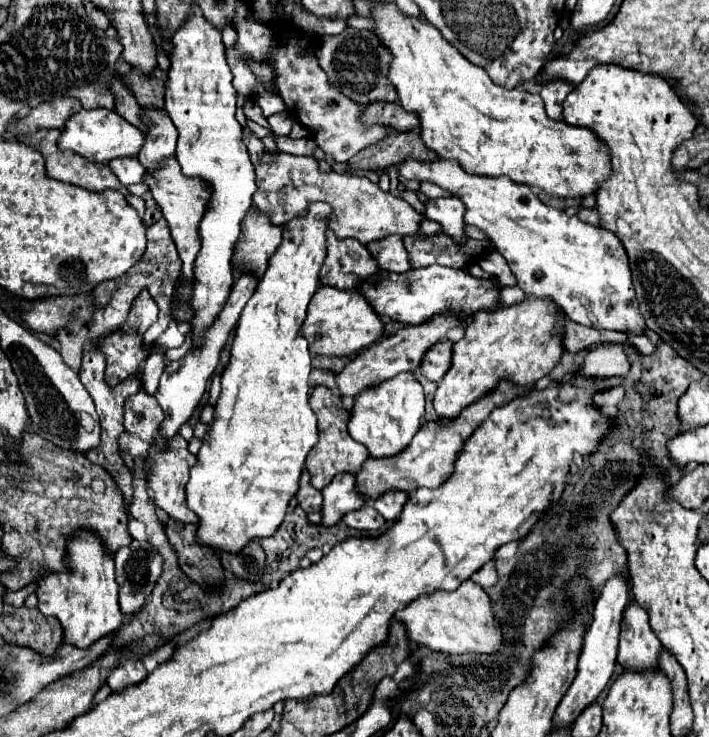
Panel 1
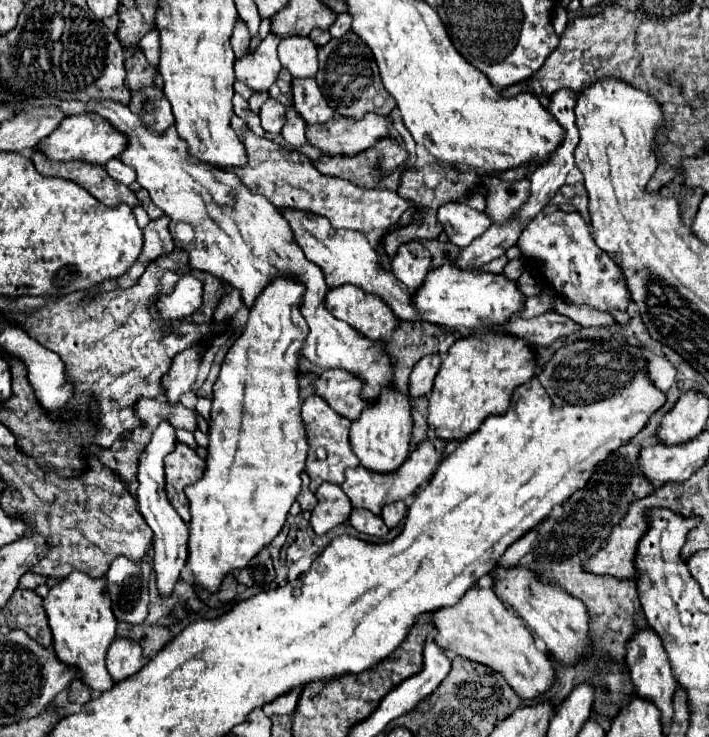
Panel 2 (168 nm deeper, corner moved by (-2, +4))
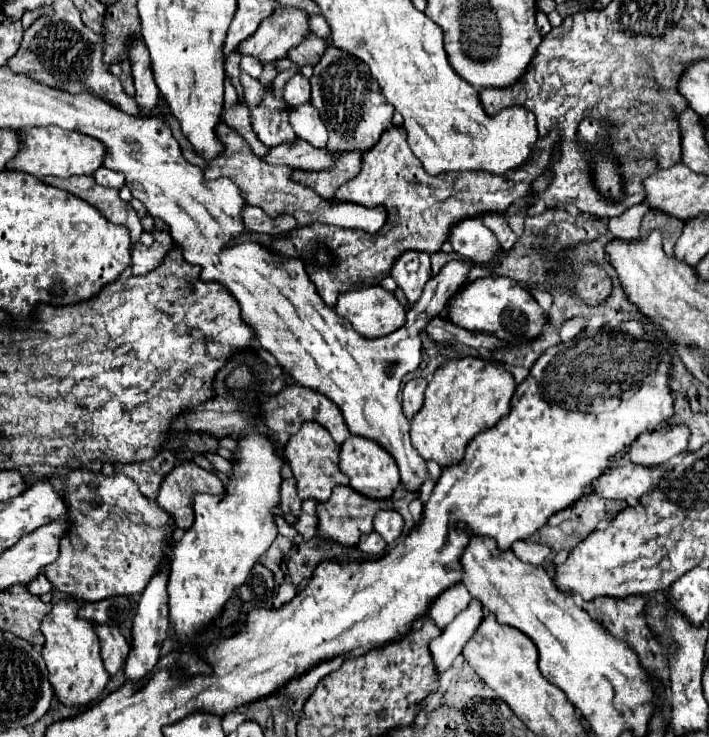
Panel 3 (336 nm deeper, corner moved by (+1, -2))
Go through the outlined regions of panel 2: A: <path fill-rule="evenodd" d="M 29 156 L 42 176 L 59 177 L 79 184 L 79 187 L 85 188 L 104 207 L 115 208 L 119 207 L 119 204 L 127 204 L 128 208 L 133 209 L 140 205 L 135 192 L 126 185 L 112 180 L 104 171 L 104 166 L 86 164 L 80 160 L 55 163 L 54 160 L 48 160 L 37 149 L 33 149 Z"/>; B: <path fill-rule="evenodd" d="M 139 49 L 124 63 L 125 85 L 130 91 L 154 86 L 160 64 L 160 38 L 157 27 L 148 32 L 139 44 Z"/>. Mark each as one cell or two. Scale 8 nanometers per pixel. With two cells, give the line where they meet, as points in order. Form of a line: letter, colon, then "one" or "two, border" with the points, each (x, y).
A: one
B: two, border (139, 49), (150, 65), (157, 69)

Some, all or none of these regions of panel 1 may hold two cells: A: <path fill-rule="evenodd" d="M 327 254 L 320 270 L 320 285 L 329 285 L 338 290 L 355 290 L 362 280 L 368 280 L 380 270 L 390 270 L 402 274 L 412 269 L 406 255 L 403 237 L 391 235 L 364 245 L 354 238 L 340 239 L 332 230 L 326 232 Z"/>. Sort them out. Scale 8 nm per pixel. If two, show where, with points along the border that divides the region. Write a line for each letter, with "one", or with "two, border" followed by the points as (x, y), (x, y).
A: two, border (366, 245), (368, 253), (380, 269)

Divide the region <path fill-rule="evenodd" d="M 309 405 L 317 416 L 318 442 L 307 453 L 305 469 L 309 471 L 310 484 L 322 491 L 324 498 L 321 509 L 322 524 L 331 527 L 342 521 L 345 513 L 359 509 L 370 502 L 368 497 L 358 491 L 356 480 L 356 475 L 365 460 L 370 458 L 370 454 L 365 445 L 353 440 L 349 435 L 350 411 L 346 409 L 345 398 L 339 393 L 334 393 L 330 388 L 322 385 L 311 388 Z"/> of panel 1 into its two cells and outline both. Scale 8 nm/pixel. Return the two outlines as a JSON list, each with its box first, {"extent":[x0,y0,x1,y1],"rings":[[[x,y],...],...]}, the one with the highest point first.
[{"extent":[305,385,370,491],"rings":[[[322,385],[311,388],[309,405],[317,416],[318,442],[307,453],[305,469],[309,471],[310,484],[322,491],[325,486],[331,484],[336,474],[350,472],[357,475],[365,460],[370,458],[370,454],[365,445],[353,440],[349,435],[350,411],[346,409],[345,398],[339,393],[334,393]]]},{"extent":[321,472,370,527],"rings":[[[350,472],[336,474],[331,484],[323,488],[322,496],[324,498],[321,509],[322,524],[328,527],[342,521],[345,513],[370,502],[368,497],[358,491],[356,474]]]}]

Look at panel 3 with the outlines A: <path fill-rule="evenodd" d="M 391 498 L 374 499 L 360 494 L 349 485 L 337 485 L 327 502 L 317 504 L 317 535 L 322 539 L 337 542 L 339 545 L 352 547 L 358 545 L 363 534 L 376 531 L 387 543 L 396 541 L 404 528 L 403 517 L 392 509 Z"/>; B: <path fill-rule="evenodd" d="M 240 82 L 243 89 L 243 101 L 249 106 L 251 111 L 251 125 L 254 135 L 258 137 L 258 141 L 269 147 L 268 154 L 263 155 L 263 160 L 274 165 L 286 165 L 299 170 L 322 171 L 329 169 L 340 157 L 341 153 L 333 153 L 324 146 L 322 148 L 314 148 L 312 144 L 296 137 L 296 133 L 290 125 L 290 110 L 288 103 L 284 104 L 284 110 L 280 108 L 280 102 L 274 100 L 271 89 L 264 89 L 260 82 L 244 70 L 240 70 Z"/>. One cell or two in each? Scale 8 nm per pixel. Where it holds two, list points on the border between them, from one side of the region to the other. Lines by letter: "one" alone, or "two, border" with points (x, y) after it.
A: two, border (391, 509), (380, 508), (375, 513), (372, 521), (373, 530)
B: two, border (297, 137), (283, 141), (269, 149)

